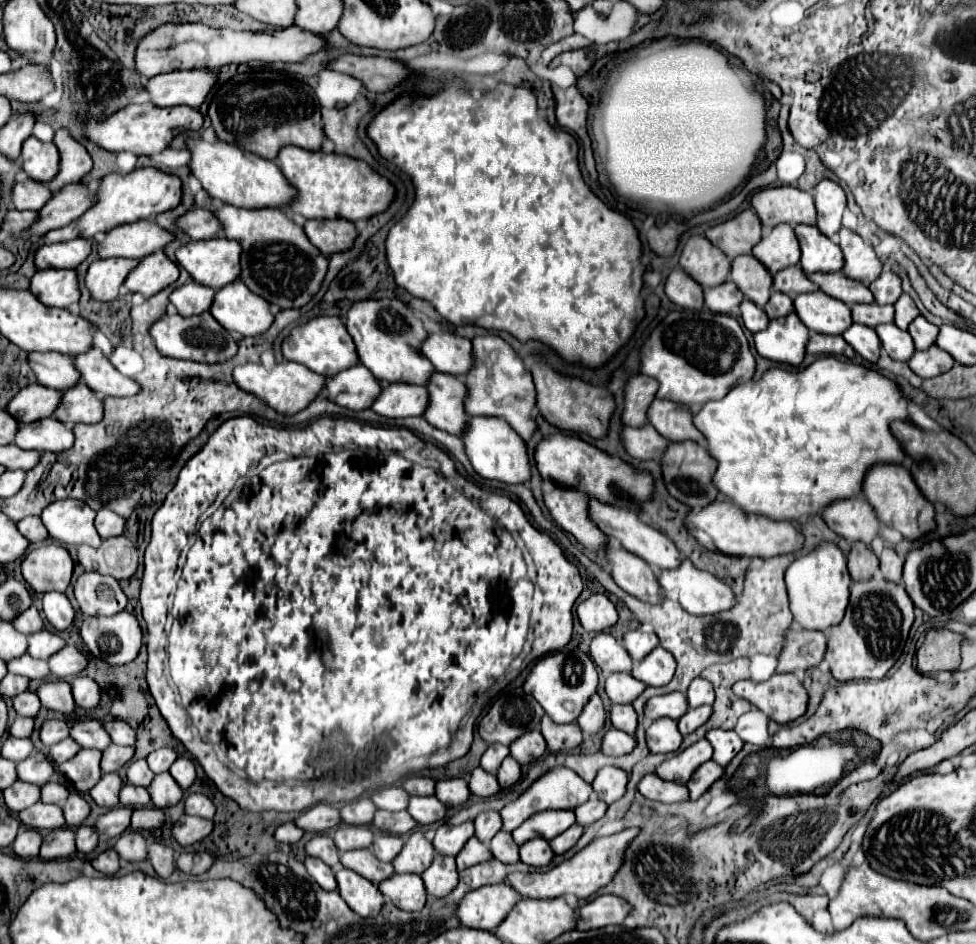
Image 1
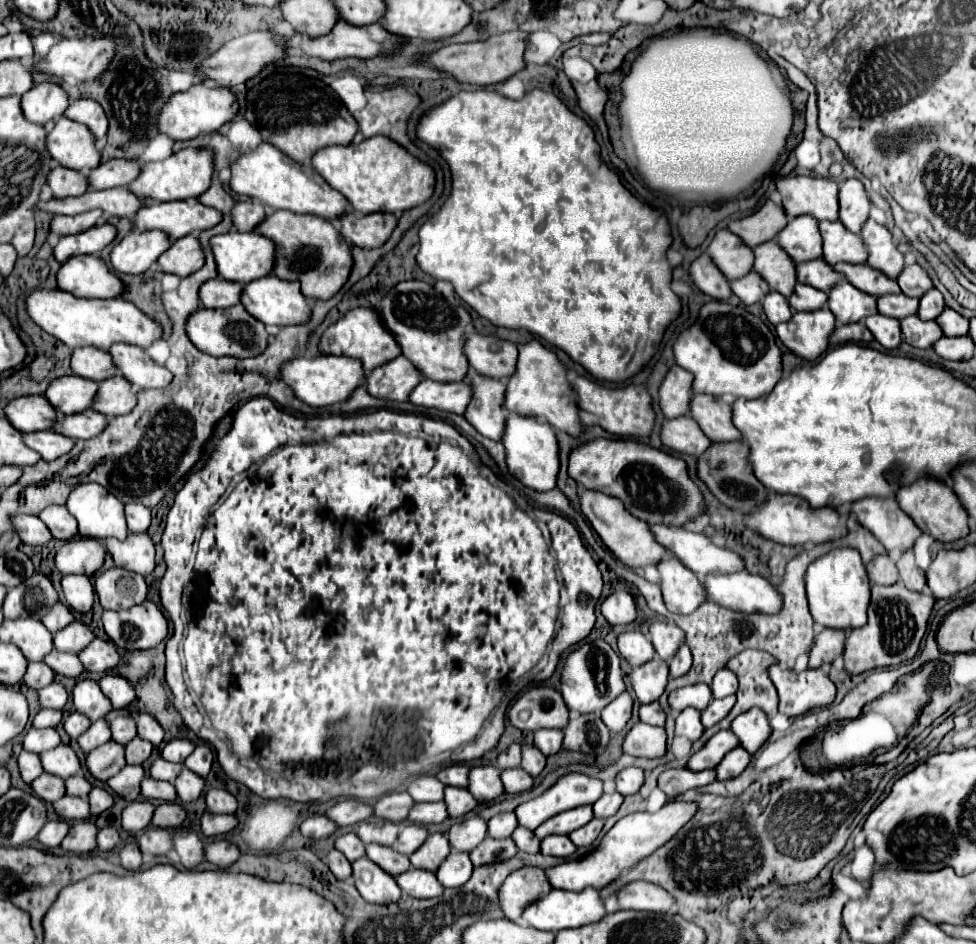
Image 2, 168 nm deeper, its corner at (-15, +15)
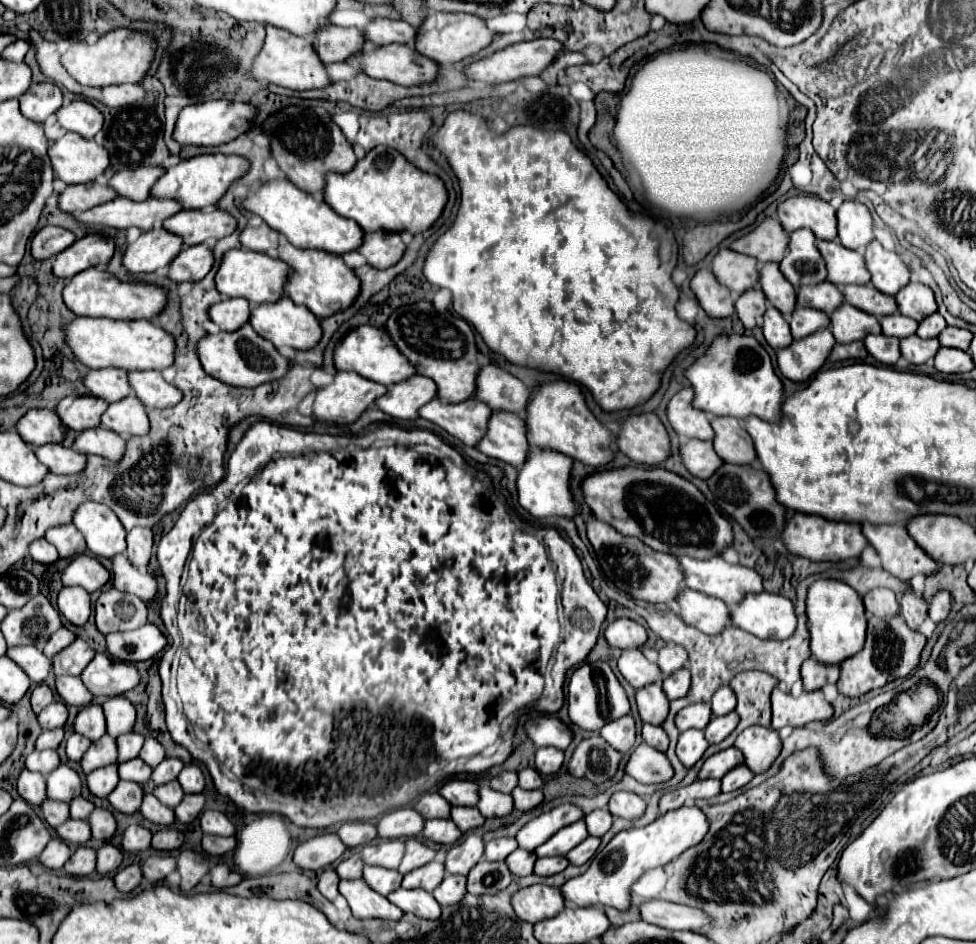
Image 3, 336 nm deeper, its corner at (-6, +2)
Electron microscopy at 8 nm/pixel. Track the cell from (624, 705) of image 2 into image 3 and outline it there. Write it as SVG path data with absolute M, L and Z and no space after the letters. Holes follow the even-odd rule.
M625 715L625 717L619 717L611 723L607 723L599 735L613 747L617 749L619 753L627 753L631 751L633 743L635 743L635 721L631 715Z

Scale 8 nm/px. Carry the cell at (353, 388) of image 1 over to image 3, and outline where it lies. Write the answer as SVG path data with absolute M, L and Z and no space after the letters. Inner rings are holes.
M411 375L387 389L385 397L375 399L375 405L395 419L417 419L417 409L437 395L437 385L423 377Z

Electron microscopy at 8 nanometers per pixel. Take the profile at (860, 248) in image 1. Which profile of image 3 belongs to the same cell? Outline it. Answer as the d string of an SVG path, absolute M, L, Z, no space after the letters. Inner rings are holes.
M873 239L865 249L865 265L871 273L871 283L885 295L895 295L909 283L907 265L897 257L897 253L883 249L877 239Z

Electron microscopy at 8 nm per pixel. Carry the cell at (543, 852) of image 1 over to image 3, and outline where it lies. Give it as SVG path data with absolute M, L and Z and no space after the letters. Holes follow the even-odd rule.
M541 857L535 861L535 875L539 877L549 877L555 873L561 873L569 861L565 857Z

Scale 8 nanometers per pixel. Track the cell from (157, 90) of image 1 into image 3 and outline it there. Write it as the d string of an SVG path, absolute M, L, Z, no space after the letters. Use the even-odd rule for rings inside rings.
M267 27L267 37L265 43L259 51L259 55L255 57L249 73L251 79L257 81L267 81L279 87L289 87L289 89L315 89L315 87L325 87L329 83L329 77L325 73L325 67L321 63L321 59L317 57L317 53L313 51L313 43L309 37L299 37L275 27Z

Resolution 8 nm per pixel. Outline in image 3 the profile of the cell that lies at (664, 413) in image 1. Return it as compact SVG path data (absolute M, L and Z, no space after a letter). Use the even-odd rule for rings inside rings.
M711 417L711 427L715 431L713 447L715 453L725 463L751 465L755 461L755 449L749 433L743 429L741 421L735 417Z

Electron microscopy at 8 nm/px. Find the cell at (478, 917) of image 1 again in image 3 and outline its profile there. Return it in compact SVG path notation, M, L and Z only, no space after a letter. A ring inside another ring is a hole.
M543 883L523 887L511 897L511 907L521 921L535 923L553 917L559 909L565 907L565 901L557 887L547 887Z

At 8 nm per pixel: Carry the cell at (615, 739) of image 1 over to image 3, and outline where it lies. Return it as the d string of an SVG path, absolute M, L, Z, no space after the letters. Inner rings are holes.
M641 743L633 749L625 773L637 779L639 783L663 783L673 777L673 767L665 753L651 749L647 743Z

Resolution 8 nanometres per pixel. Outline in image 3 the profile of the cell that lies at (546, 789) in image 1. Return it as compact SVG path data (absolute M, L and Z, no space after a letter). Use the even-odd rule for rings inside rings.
M563 803L559 807L553 807L551 811L541 813L539 817L531 819L529 823L525 823L515 839L519 843L519 847L533 851L535 847L539 847L541 843L545 843L553 833L557 833L561 827L567 827L579 819L583 819L585 813L573 805L573 803Z

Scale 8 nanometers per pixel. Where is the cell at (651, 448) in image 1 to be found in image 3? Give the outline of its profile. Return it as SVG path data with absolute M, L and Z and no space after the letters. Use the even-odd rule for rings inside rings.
M689 439L679 447L679 455L687 471L695 477L707 479L713 475L717 467L723 465L723 461L717 457L713 443L711 441L701 441L701 439Z

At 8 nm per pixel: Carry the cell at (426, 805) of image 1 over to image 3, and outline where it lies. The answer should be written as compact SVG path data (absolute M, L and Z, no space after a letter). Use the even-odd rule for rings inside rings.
M451 807L451 821L461 831L467 831L467 829L473 829L473 827L479 827L485 823L483 815L475 807Z

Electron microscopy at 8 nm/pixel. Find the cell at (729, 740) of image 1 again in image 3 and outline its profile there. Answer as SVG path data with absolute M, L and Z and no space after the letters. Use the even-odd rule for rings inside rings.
M751 725L737 735L735 747L743 753L745 765L753 773L763 773L779 755L781 741L775 729Z

